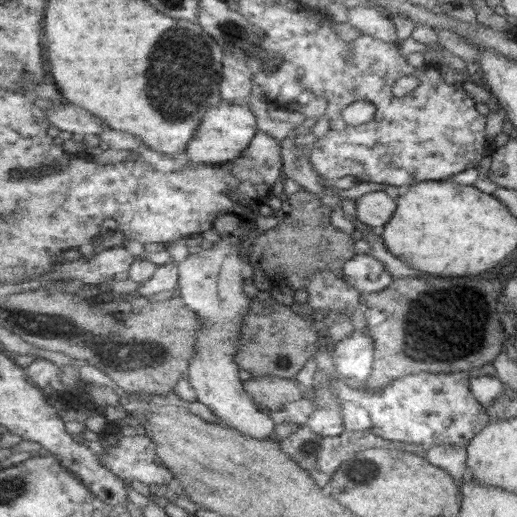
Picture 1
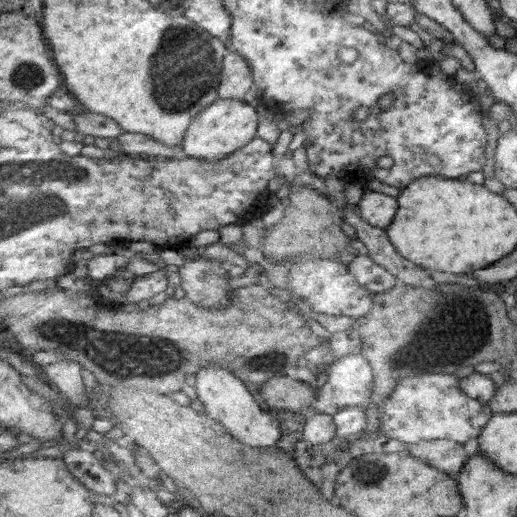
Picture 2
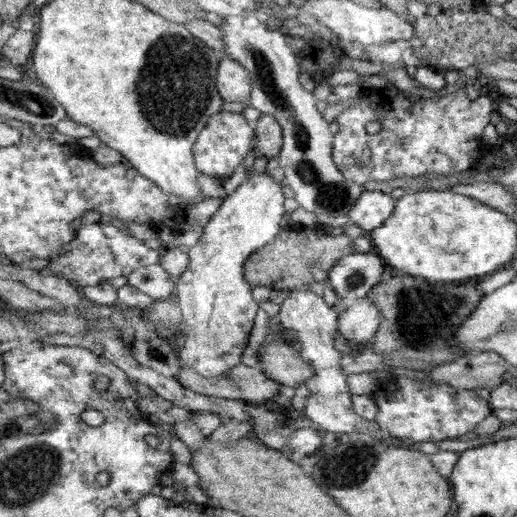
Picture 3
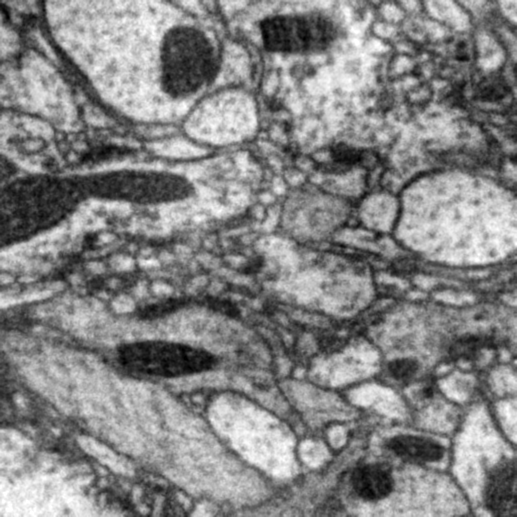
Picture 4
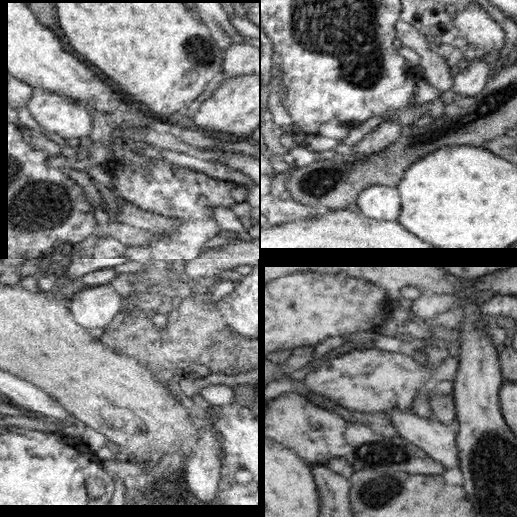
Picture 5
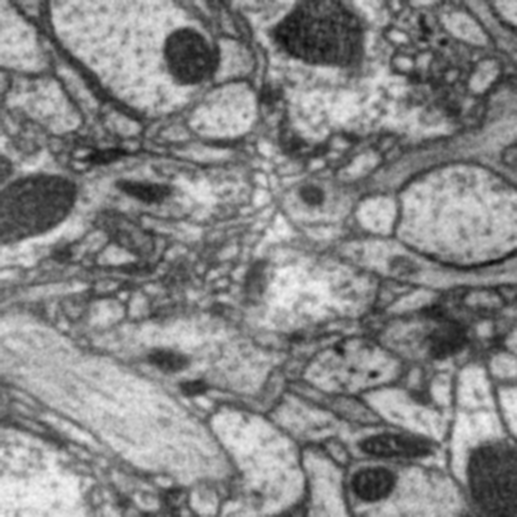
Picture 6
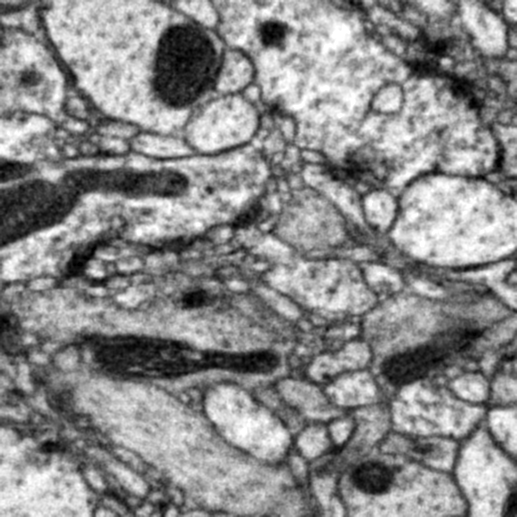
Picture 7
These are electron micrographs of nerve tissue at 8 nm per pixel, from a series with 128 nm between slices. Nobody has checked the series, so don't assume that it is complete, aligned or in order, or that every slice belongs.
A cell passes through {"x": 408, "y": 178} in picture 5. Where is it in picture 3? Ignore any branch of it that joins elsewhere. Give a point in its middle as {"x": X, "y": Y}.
{"x": 439, "y": 235}

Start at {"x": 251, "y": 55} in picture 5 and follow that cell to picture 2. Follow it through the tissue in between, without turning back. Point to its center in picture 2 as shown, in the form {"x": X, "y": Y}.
{"x": 237, "y": 79}

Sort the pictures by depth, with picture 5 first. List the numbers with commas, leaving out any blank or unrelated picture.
5, 6, 4, 7, 2, 1, 3

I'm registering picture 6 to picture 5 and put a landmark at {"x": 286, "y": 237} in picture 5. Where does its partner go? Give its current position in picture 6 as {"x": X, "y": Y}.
{"x": 284, "y": 248}

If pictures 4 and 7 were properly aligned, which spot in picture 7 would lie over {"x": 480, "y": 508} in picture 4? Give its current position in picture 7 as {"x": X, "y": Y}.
{"x": 480, "y": 508}

